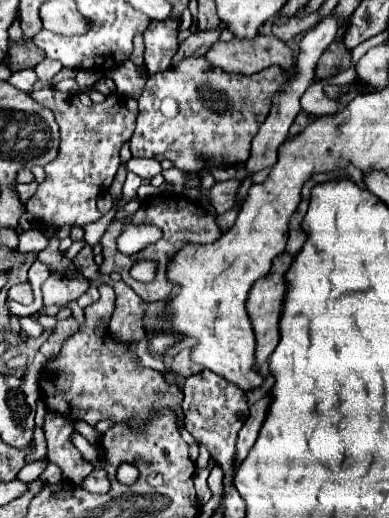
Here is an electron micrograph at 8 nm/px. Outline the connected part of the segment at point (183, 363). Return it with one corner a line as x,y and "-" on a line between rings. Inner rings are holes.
183,349
177,357
175,357
175,365
173,365
173,371
177,375
183,375
183,377
189,377
193,373
199,373
203,367
201,365
195,365
191,359
189,359
189,349

